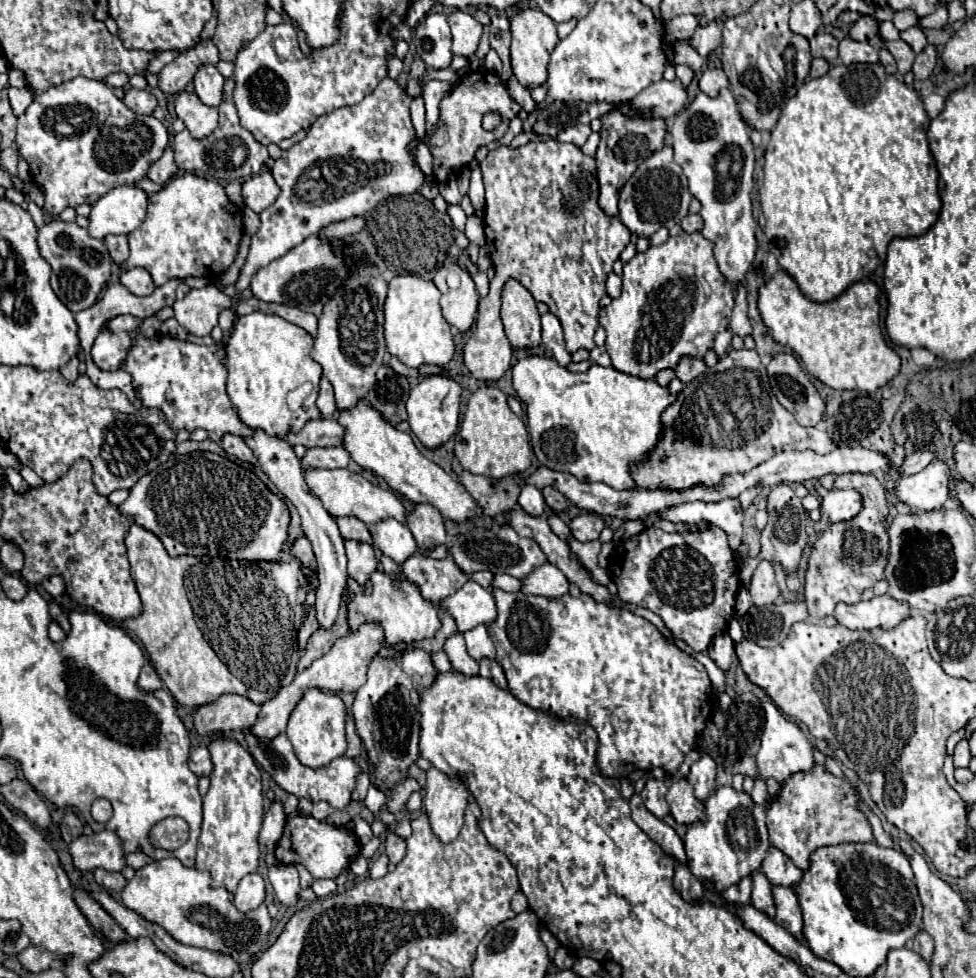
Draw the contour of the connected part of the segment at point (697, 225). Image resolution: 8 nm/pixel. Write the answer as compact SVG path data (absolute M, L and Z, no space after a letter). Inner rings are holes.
M699 214L685 216L685 220L681 220L681 228L688 234L691 234L691 232L699 232L703 228L702 217Z

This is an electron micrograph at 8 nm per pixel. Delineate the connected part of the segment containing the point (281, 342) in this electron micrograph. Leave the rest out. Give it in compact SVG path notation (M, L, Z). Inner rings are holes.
M251 312L237 318L227 340L227 394L243 424L259 428L269 436L283 436L289 430L301 430L307 420L321 416L316 406L321 366L311 360L311 346L311 334L281 316ZM306 382L313 386L311 394L296 411L290 410L285 396Z

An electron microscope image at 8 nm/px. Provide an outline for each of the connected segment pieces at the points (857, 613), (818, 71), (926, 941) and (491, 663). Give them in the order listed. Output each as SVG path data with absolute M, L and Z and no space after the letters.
M883 594L875 596L869 602L859 602L853 606L839 604L835 618L849 630L873 630L873 628L893 630L899 622L903 622L911 614L913 608L907 602Z
M815 58L813 62L811 62L811 78L819 78L819 76L823 76L825 72L829 72L829 68L831 68L831 64L825 60L825 58Z
M921 928L919 932L917 932L917 936L913 938L913 950L917 952L917 954L921 954L927 962L931 960L931 954L933 954L933 940L931 940L931 936Z
M481 658L479 660L479 676L485 676L485 678L489 678L489 680L493 680L499 688L507 688L507 680L505 680L505 672L503 672L503 668L495 662L495 660L491 660L491 658Z

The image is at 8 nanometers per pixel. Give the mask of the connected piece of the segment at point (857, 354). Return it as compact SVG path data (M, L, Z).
M781 270L759 290L759 312L763 316L763 322L769 326L775 342L789 346L803 360L807 372L829 388L875 392L877 388L885 386L899 374L901 358L885 342L879 326L881 304L879 304L879 286L875 282L855 282L839 298L817 304L805 298L797 288L795 280Z

